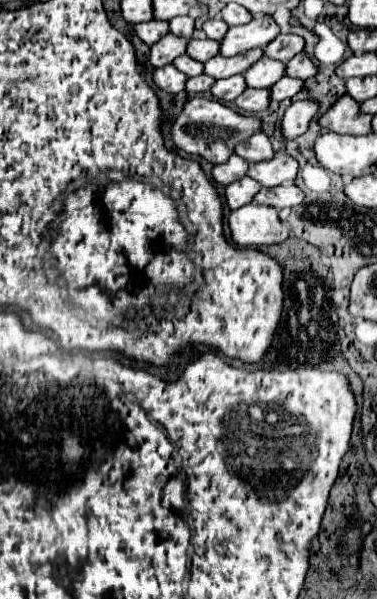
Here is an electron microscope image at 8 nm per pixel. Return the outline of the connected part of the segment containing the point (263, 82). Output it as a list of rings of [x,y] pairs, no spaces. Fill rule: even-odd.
[[[266,56],[244,72],[248,88],[270,88],[282,76],[284,76],[284,64],[280,64],[278,60],[268,60]]]

